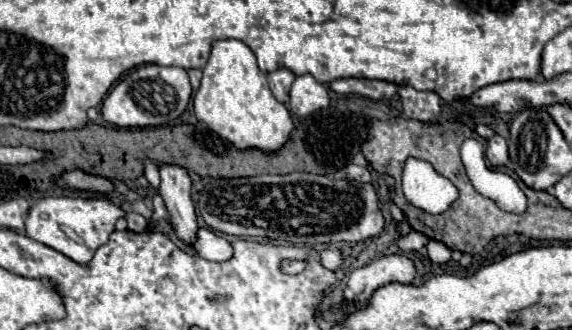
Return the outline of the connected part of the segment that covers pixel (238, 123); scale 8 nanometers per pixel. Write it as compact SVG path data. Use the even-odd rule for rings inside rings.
M239 39L213 41L209 61L203 67L201 85L193 97L193 109L201 123L205 123L219 137L231 141L235 147L261 147L263 151L273 151L273 147L281 147L281 143L289 139L289 131L293 129L293 121L287 107L279 103L269 89L267 73L261 73L253 51Z

